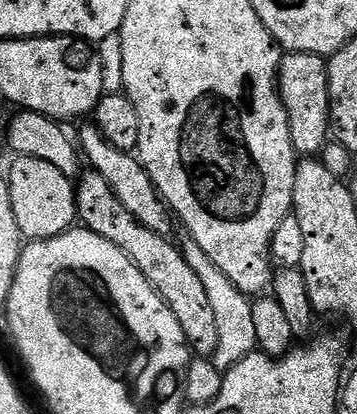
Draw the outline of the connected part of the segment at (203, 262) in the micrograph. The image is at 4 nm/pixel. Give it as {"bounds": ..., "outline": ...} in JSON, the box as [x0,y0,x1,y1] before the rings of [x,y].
{"bounds":[180,239,257,372],"outline":[[[184,239],[180,243],[180,249],[184,254],[184,258],[187,259],[187,264],[191,270],[195,271],[195,274],[199,277],[199,282],[203,284],[203,291],[206,293],[207,304],[211,309],[211,314],[214,315],[215,331],[217,331],[218,337],[216,338],[216,346],[211,357],[213,365],[216,369],[226,372],[233,366],[237,365],[243,358],[250,355],[250,353],[256,351],[257,339],[255,338],[255,326],[252,325],[252,303],[248,298],[248,295],[238,290],[234,286],[230,279],[213,262],[207,257],[207,254],[203,253],[201,247],[198,246],[194,240]]]}

